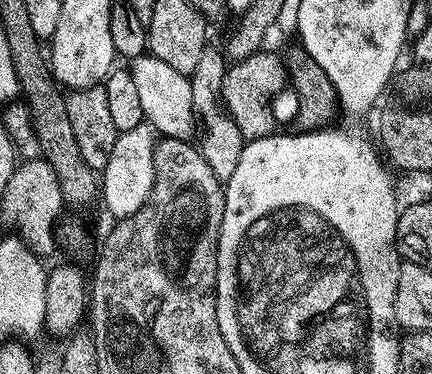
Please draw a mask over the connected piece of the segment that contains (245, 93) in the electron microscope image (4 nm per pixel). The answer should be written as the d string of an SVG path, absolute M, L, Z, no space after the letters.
M261 51L225 68L220 100L245 139L257 141L260 137L273 136L276 117L272 114L272 100L283 91L284 85L286 89L285 62L280 53Z

